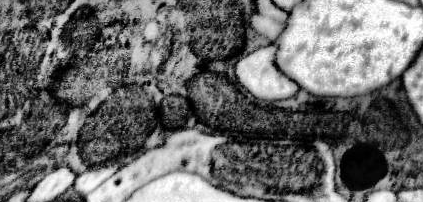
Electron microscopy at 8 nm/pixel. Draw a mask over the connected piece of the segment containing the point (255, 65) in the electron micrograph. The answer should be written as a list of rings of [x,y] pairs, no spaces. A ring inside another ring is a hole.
[[[277,45],[259,47],[257,51],[241,57],[235,65],[237,81],[265,103],[289,99],[299,91],[299,85],[295,85],[295,81],[287,79],[285,73],[279,73],[279,67],[275,65],[275,53]]]

